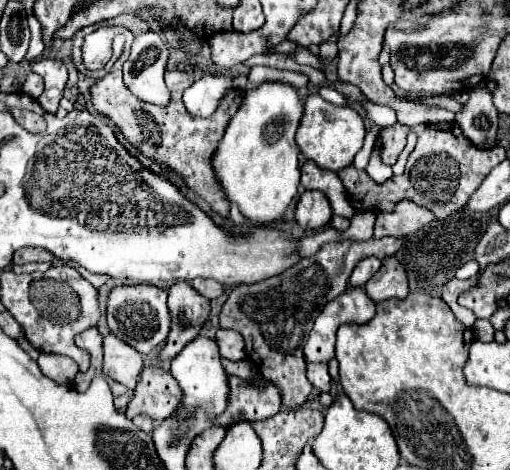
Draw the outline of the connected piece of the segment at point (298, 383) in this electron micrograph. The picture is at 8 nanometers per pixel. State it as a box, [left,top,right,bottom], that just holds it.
[220,237,406,409]

